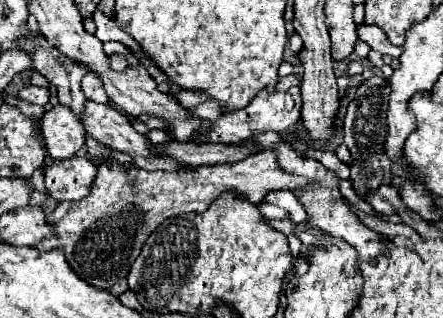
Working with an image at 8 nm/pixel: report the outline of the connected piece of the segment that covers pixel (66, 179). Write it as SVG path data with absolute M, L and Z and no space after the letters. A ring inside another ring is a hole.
M71 157L63 161L51 161L45 171L45 187L57 201L75 201L87 197L97 177L97 163Z

